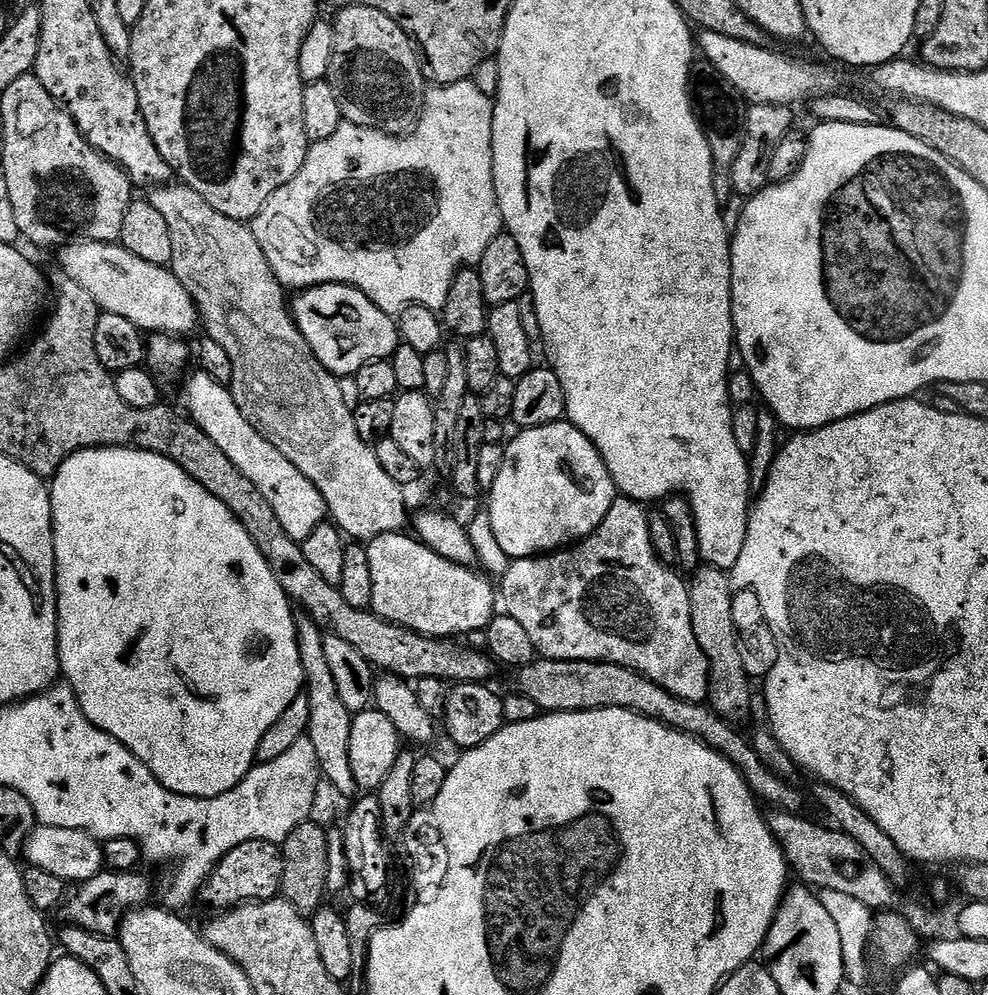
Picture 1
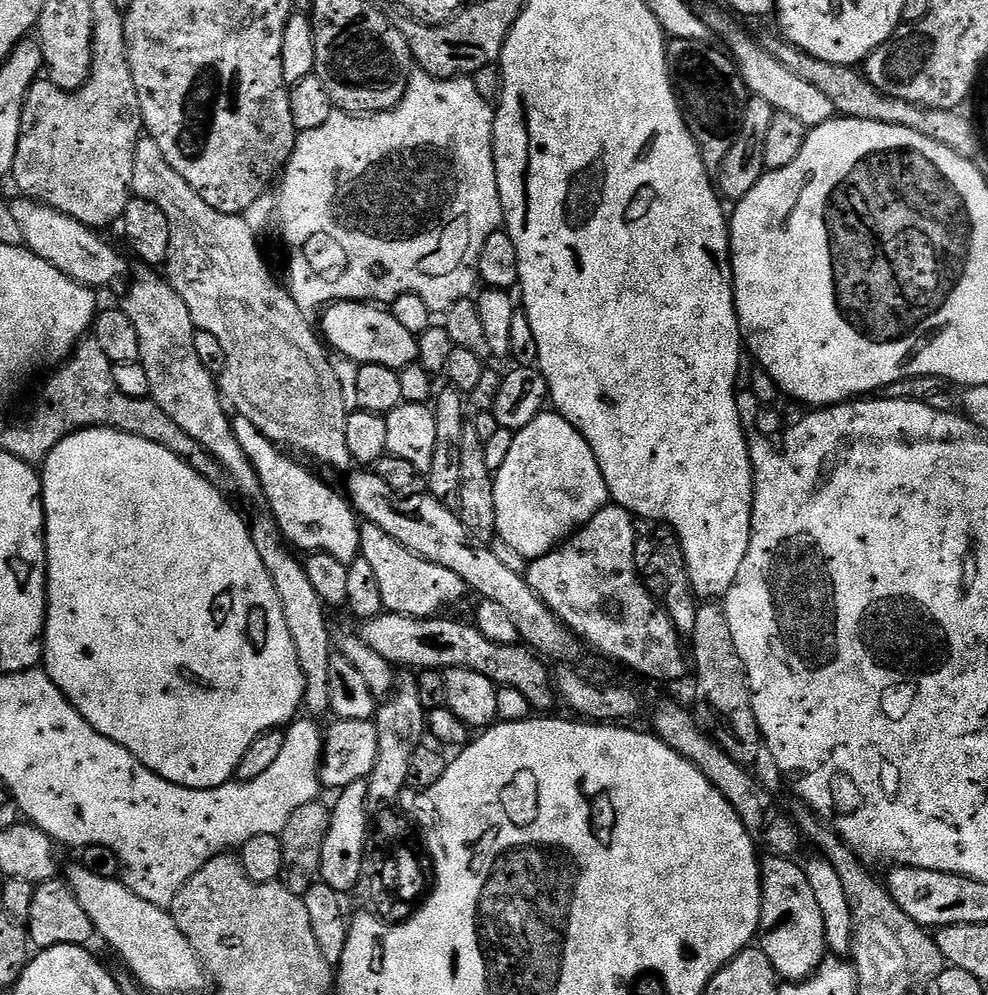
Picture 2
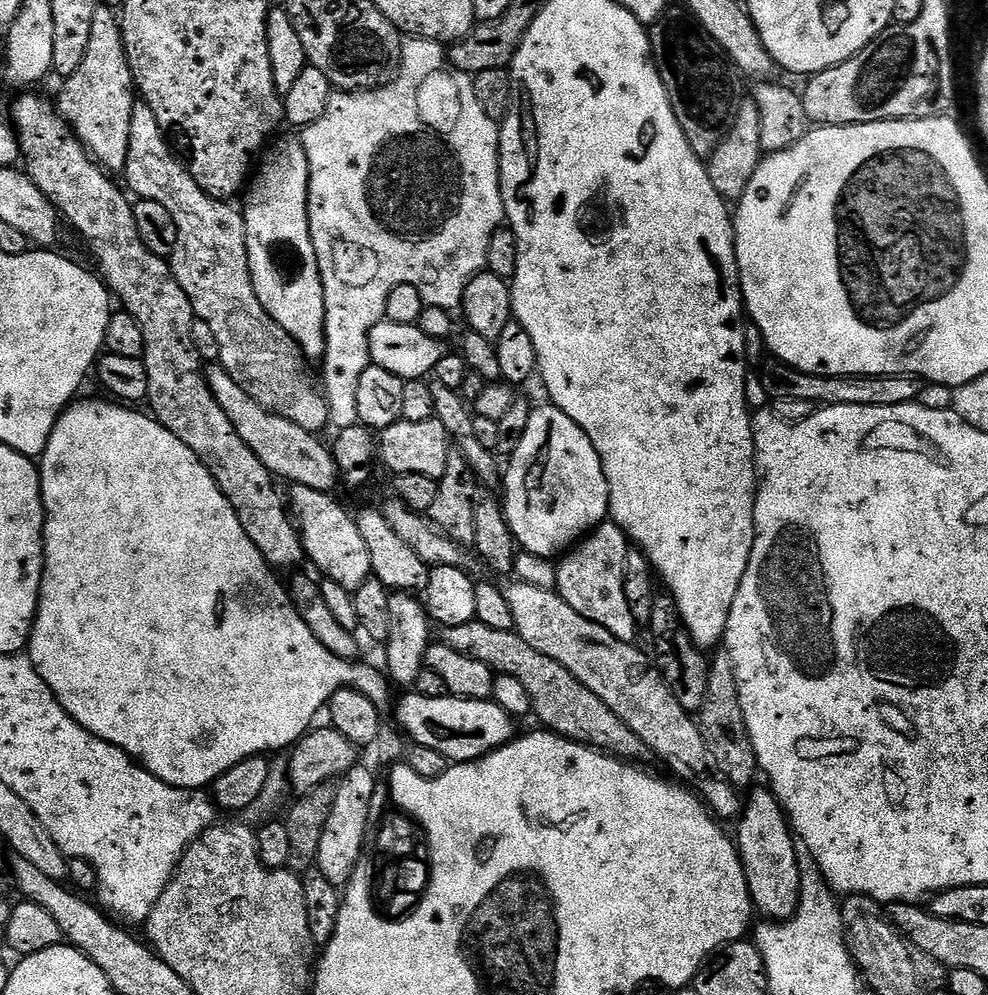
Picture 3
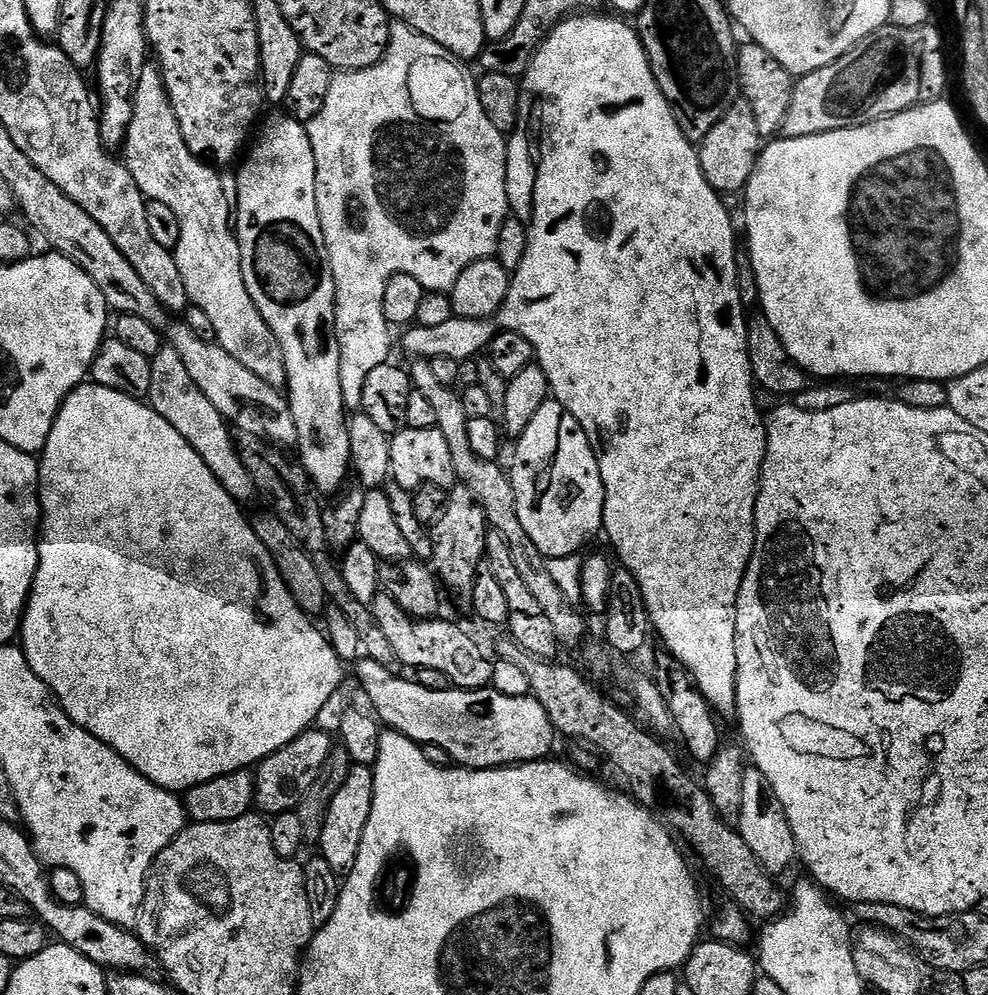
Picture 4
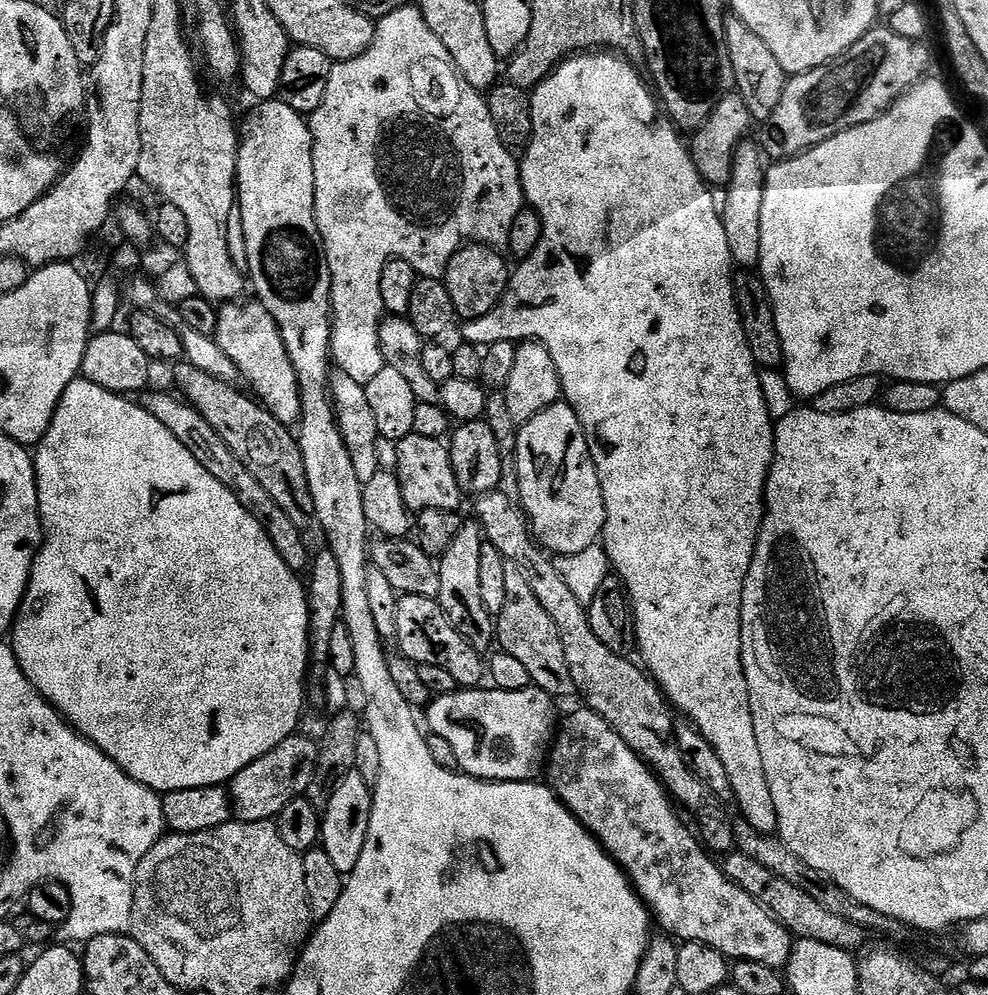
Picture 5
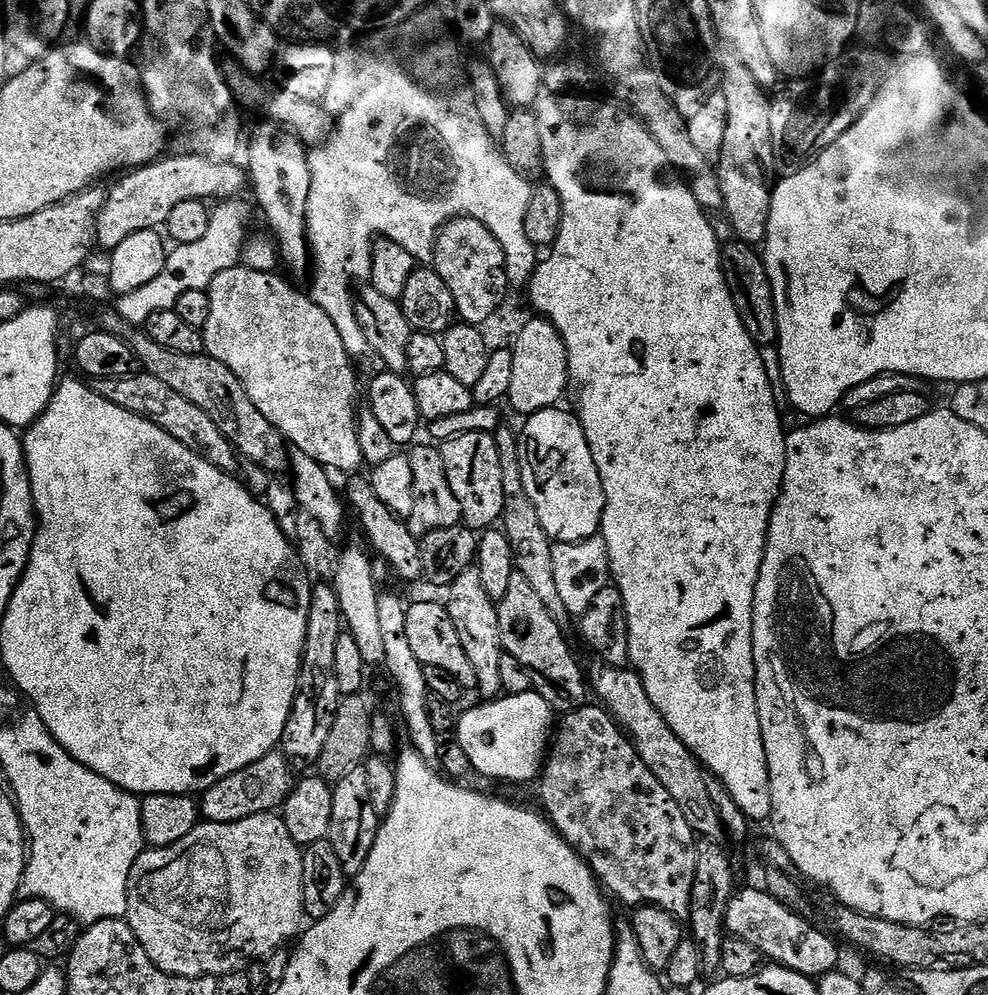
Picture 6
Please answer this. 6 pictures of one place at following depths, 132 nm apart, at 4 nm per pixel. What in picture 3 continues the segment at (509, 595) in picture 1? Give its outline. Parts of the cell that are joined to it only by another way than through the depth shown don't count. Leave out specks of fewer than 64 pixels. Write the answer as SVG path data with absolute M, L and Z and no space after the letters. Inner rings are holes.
M611 522L599 524L556 564L555 586L555 591L560 593L567 604L574 606L582 618L598 622L602 630L610 630L614 638L627 644L637 639L635 636L638 631L624 589L624 567L629 547L630 541L618 525Z

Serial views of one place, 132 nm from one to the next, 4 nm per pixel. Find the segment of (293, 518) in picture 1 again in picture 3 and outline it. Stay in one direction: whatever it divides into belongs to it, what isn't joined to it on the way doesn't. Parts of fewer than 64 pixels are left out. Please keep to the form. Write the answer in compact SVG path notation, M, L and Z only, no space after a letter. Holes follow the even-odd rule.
M295 486L291 491L290 504L298 517L298 531L310 564L312 560L321 577L338 582L338 586L346 591L356 593L372 577L372 563L370 549L358 530L355 515L351 511L344 512L335 495L310 490L310 486Z

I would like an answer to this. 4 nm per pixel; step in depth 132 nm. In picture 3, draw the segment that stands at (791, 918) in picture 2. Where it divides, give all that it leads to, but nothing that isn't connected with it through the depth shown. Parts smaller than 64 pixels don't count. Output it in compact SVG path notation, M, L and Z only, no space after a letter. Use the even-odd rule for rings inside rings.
M767 787L753 790L742 804L742 811L735 825L734 843L746 874L752 906L765 921L789 920L799 906L799 872L794 852L794 833L784 814L784 807Z

